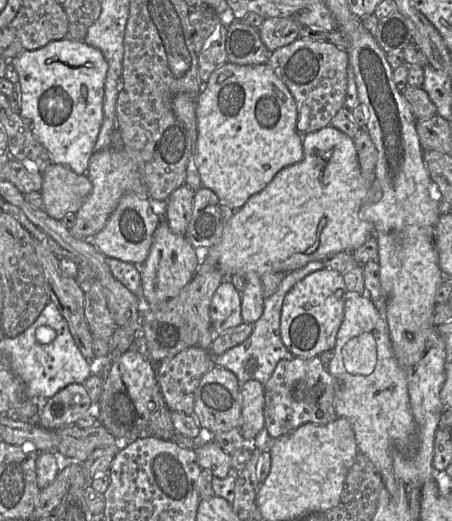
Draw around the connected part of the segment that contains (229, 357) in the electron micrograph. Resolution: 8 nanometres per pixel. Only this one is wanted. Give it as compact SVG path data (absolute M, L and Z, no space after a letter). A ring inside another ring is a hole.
M312 261L300 269L287 273L276 292L270 297L265 298L263 314L253 324L251 335L244 342L230 348L222 355L213 356L215 366L221 366L231 371L238 378L240 384L248 380L257 380L264 386L271 378L279 361L295 358L284 345L280 333L282 307L286 295L307 275L324 268L326 267L322 261Z

